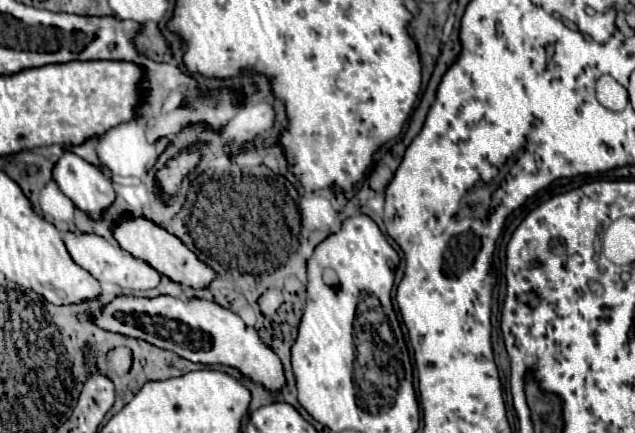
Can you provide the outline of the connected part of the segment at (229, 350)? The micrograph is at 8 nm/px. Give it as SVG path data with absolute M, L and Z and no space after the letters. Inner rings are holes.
M126 295L116 297L110 305L106 305L96 323L106 331L146 339L148 343L174 351L192 363L234 367L244 377L264 387L266 393L280 393L286 387L286 375L280 357L260 339L256 329L244 325L244 321L236 313L216 303L204 299L190 299L184 303L166 295L154 299Z

